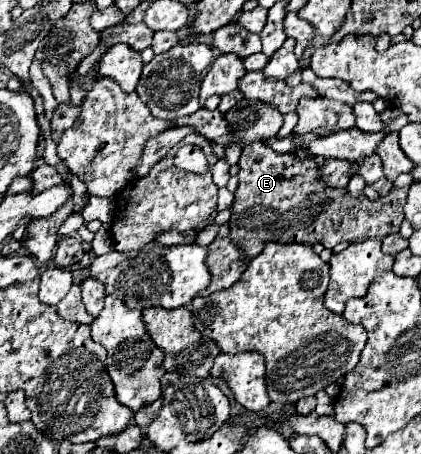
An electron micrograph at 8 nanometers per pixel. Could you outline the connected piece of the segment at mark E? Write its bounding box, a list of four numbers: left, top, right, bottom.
[230,142,404,260]

